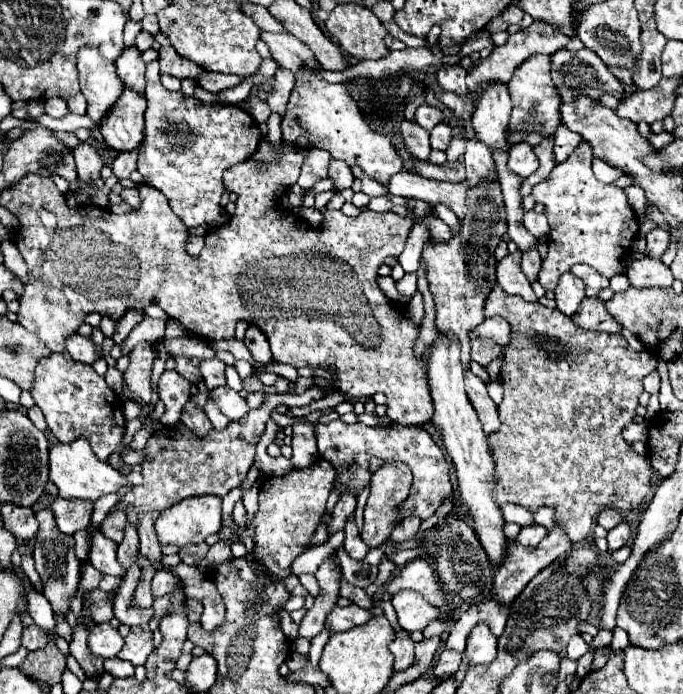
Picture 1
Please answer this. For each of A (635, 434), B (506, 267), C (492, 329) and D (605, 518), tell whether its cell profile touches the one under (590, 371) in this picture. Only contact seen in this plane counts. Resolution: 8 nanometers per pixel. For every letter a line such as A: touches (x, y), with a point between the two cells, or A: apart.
A: touches (623, 435)
B: touches (515, 295)
C: touches (508, 323)
D: touches (607, 507)

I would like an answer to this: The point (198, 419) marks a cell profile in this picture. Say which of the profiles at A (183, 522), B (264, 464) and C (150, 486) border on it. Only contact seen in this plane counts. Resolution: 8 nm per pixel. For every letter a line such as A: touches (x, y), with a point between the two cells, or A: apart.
A: apart
B: apart
C: touches (197, 434)

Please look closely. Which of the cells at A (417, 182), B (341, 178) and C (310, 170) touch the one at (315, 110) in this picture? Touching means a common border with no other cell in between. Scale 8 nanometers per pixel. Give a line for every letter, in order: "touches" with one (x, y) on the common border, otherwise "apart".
A: touches (393, 175)
B: touches (341, 159)
C: touches (321, 149)

